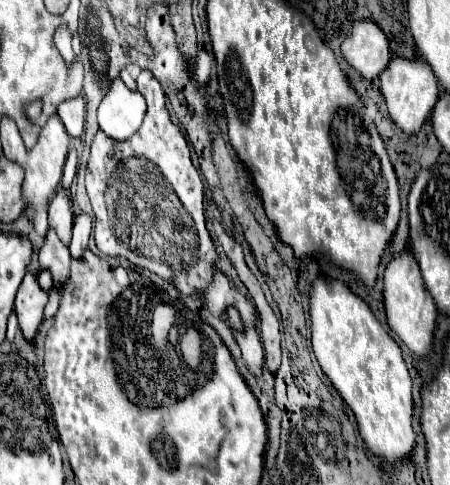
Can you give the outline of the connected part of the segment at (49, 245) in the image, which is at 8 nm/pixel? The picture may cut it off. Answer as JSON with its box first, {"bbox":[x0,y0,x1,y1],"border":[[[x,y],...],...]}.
{"bbox":[40,228,70,286],"border":[[[50,228],[40,250],[40,266],[52,274],[54,286],[62,286],[70,274],[70,252]]]}

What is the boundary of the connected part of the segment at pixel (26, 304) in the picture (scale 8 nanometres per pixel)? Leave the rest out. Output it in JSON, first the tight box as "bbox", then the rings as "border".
{"bbox":[14,274,48,342],"border":[[[26,274],[20,288],[18,288],[16,308],[14,308],[16,314],[18,314],[18,322],[20,322],[20,328],[22,328],[22,334],[24,334],[26,342],[34,340],[34,336],[38,332],[38,326],[44,320],[46,302],[48,302],[48,292],[44,292],[38,286],[36,276]]]}

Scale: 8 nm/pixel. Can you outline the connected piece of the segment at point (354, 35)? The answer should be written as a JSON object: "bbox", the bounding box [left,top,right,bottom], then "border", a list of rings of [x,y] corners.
{"bbox":[342,20,390,80],"border":[[[362,20],[352,26],[342,42],[342,56],[364,80],[372,80],[386,70],[390,62],[390,44],[372,20]]]}

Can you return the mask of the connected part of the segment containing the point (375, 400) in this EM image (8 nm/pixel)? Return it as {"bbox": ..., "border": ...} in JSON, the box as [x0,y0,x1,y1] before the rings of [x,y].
{"bbox":[310,278,416,466],"border":[[[318,278],[314,282],[310,292],[310,316],[314,356],[322,372],[354,412],[366,448],[394,466],[410,458],[416,446],[412,428],[412,380],[398,344],[376,320],[370,306],[338,280]]]}

